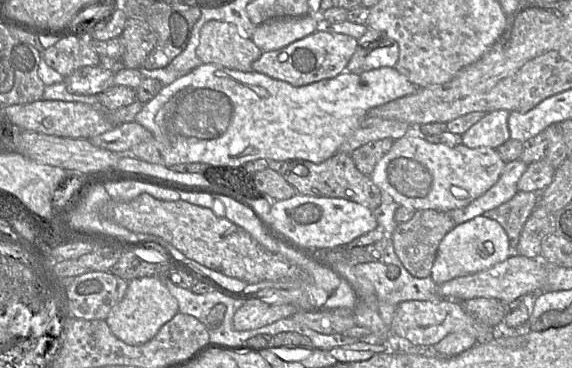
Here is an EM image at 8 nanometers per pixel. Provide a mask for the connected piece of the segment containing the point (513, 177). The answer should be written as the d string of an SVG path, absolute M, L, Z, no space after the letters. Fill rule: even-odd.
M519 159L506 163L500 178L486 193L465 207L444 213L451 217L455 225L459 225L508 202L517 194L517 183L527 167Z

